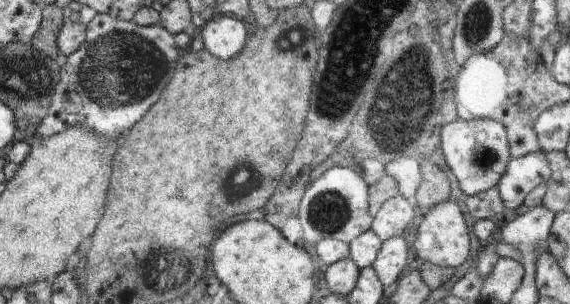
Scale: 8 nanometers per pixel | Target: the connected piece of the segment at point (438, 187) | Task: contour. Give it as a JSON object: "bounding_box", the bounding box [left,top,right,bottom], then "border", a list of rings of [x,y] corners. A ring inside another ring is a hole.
{"bounding_box":[416,159,450,211],"border":[[[433,159],[420,162],[422,186],[416,191],[418,206],[424,211],[430,210],[442,201],[448,201],[450,196],[450,181]]]}

